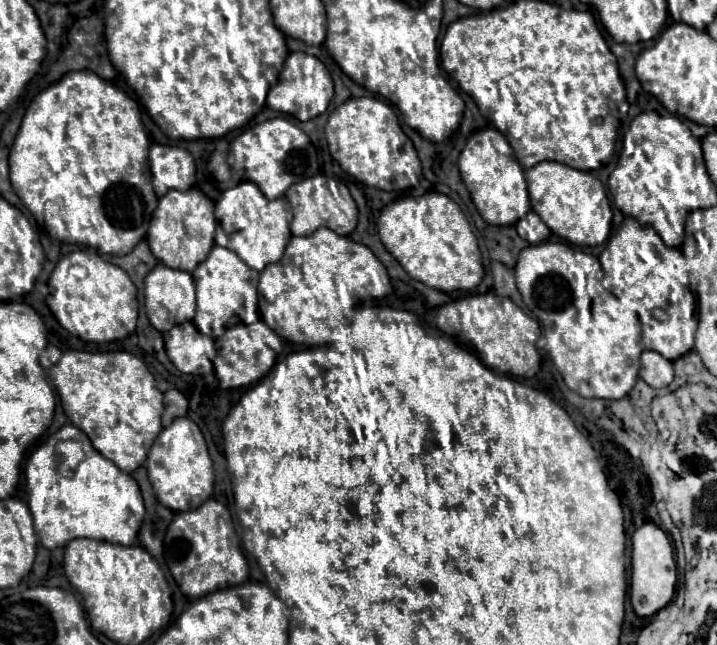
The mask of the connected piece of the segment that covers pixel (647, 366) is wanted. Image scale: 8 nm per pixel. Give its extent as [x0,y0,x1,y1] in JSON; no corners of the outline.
[639,351,673,389]

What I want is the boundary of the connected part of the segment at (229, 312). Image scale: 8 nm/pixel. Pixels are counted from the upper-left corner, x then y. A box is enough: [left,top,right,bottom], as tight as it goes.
[191,245,259,339]

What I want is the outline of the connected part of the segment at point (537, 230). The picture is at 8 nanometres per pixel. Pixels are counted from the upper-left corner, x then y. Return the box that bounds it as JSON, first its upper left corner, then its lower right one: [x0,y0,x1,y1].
[517,211,551,243]

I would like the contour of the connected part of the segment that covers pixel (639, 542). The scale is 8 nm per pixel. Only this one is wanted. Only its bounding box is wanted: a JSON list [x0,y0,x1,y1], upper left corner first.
[631,523,677,617]

